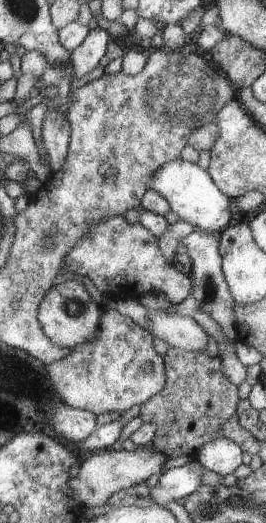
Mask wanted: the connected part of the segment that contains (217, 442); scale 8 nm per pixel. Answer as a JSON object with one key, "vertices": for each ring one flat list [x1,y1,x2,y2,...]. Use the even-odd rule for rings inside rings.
{"vertices":[[214,439,200,449,197,460,209,471,227,476,243,464,243,449,232,439]]}

